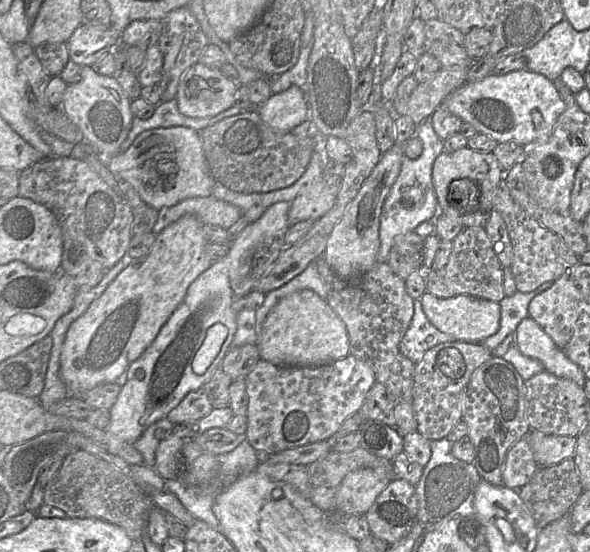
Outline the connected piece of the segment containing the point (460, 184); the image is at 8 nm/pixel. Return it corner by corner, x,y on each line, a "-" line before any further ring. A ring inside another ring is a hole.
469,147
454,152
443,151
435,159
432,168
432,182
440,212
451,220
461,221
465,228
485,227
493,210
493,194
501,175
498,160
492,152
480,153
-
456,189
461,189
461,200
448,201
449,190

